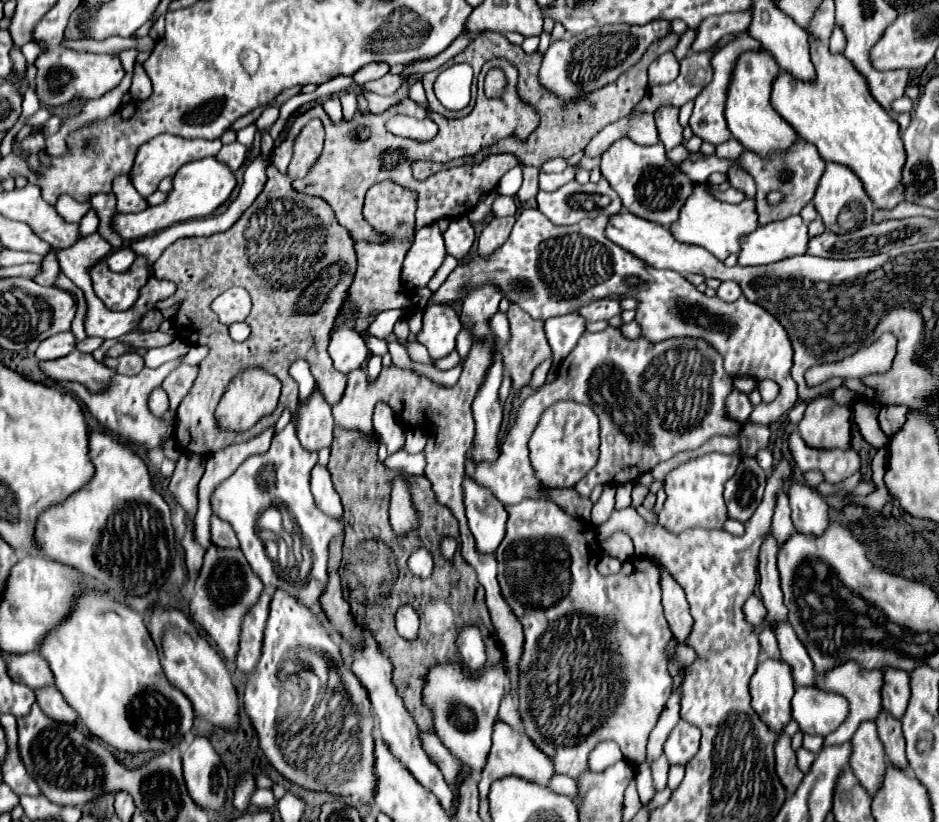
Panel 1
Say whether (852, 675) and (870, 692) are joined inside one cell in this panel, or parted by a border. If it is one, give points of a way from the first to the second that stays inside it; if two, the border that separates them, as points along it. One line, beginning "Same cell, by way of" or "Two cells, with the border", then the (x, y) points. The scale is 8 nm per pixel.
Same cell, by way of (858, 685)

